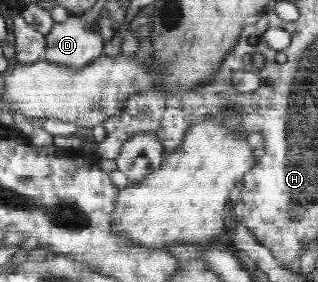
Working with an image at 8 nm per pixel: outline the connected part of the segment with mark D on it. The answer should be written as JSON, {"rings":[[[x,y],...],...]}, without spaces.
{"rings":[[[78,16],[55,23],[46,35],[46,51],[41,61],[76,74],[103,56],[105,45],[98,33],[86,29],[87,23]]]}

